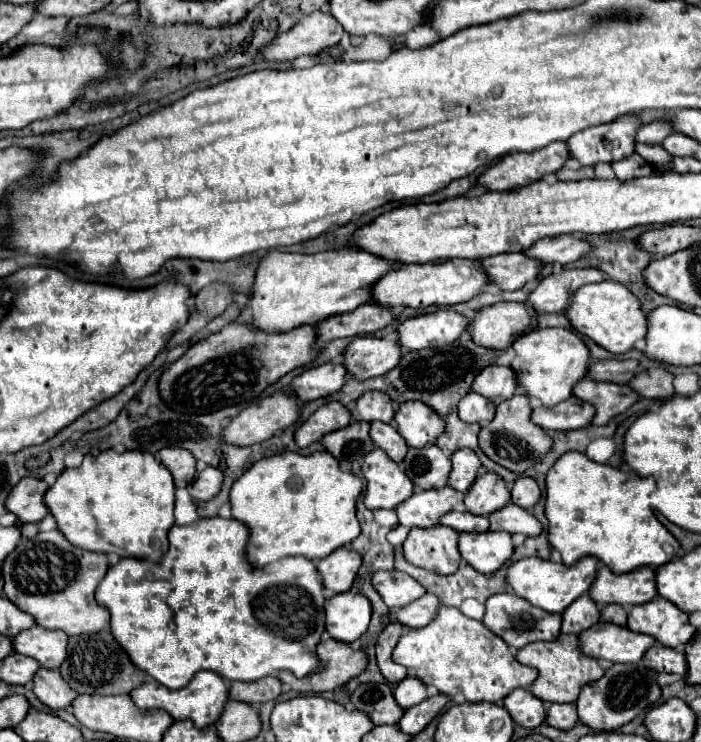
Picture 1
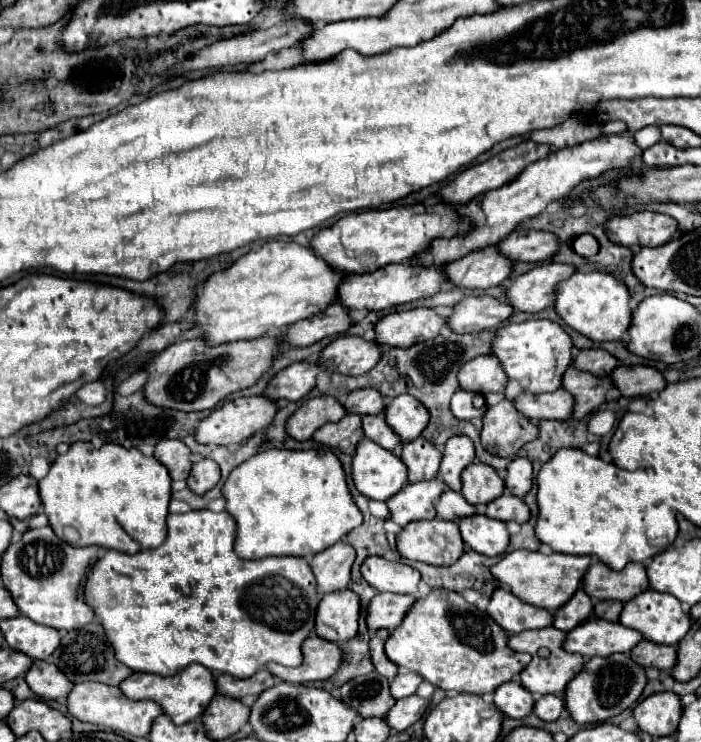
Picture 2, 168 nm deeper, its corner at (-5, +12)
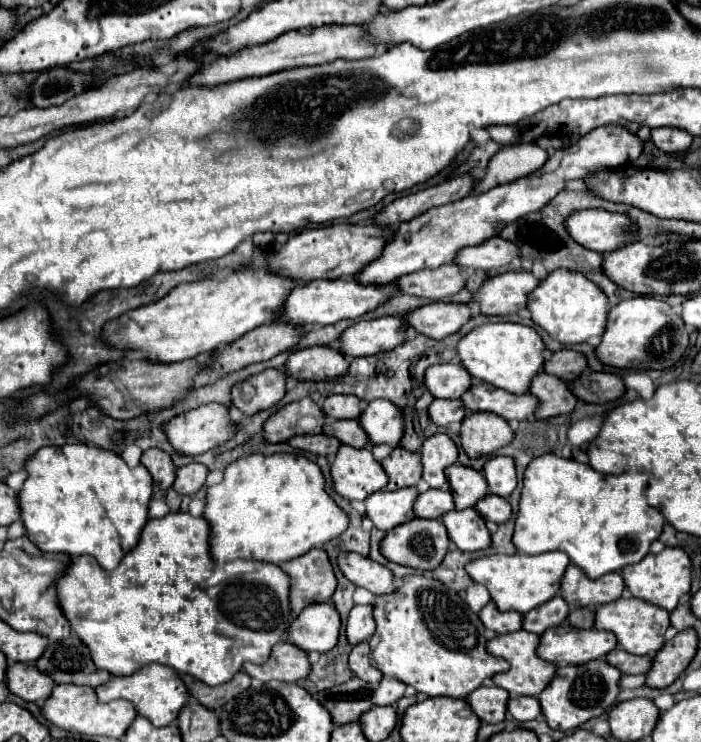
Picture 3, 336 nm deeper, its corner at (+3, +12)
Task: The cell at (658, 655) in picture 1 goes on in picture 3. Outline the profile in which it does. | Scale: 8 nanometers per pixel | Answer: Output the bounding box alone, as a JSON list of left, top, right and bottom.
[606,648,652,674]

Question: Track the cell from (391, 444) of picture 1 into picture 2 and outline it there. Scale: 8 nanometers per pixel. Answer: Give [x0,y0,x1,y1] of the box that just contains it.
[362,416,400,450]

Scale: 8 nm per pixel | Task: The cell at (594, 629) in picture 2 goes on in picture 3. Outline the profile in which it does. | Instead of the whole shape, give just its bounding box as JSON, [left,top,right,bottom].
[538,626,616,664]

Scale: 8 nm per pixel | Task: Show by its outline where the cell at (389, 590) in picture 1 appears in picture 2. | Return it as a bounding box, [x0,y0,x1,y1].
[360,556,420,594]

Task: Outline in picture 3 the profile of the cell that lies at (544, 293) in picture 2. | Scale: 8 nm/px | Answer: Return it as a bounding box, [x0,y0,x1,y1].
[474,270,542,314]

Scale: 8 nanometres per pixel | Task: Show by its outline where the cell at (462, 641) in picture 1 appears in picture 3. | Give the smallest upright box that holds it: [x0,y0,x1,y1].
[370,574,510,698]

